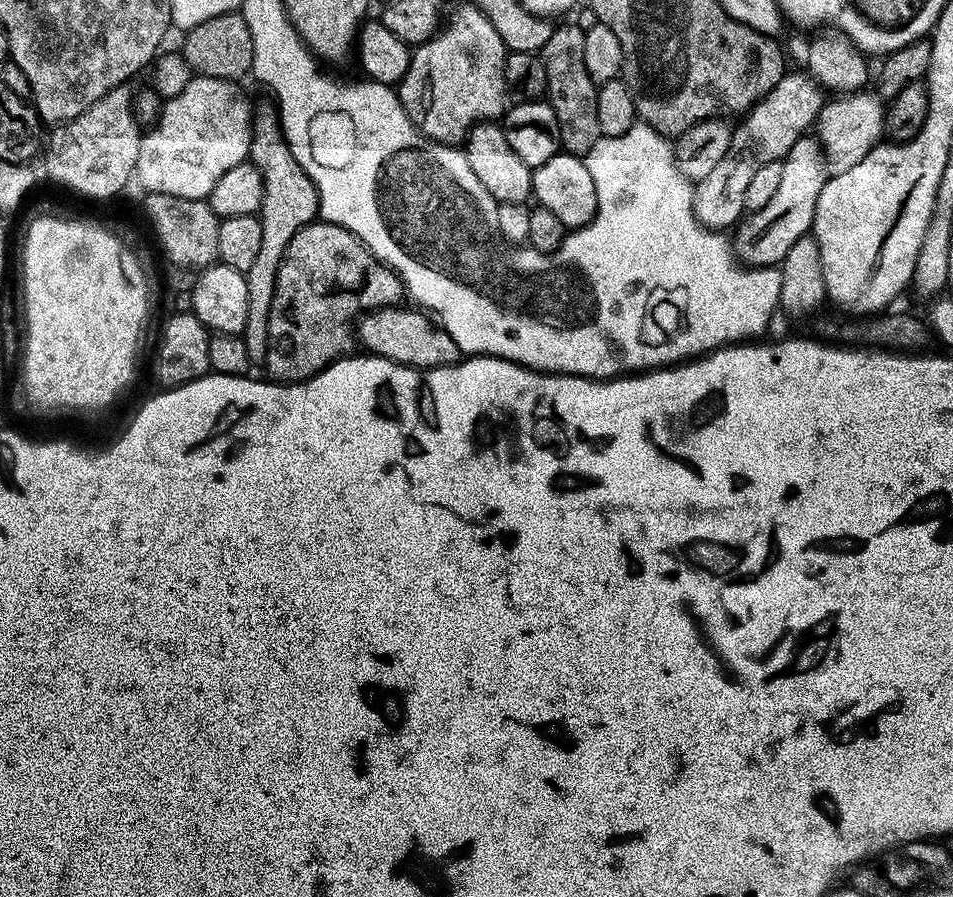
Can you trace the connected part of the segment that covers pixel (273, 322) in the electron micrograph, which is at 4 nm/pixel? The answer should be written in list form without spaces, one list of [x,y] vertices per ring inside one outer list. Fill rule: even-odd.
[[[327,222],[306,225],[290,240],[290,246],[286,248],[286,254],[278,268],[268,327],[266,367],[272,375],[269,377],[276,382],[303,382],[311,376],[317,376],[353,351],[354,321],[357,317],[377,308],[399,305],[403,301],[400,299],[405,299],[405,296],[404,284],[399,276],[380,263],[376,255],[353,232]]]

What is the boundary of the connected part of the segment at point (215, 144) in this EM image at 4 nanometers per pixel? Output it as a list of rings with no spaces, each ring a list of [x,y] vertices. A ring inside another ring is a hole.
[[[197,75],[173,100],[164,100],[158,119],[143,133],[140,142],[140,157],[136,163],[138,180],[144,190],[174,194],[178,198],[203,200],[214,190],[218,178],[226,170],[245,163],[249,159],[248,147],[252,141],[253,105],[239,92],[237,85],[230,80],[219,80]]]

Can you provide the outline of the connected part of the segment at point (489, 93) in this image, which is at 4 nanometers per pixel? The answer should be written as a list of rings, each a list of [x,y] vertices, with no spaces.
[[[472,2],[458,5],[452,17],[447,17],[446,26],[412,52],[410,66],[398,85],[404,113],[428,139],[459,145],[474,124],[503,117],[510,100],[504,83],[505,55],[498,30],[490,26],[479,9]]]

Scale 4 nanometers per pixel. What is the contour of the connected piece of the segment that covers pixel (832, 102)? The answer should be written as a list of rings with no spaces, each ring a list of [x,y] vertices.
[[[861,90],[832,98],[825,103],[814,125],[815,135],[820,141],[823,159],[833,173],[850,170],[870,150],[881,143],[884,131],[885,101],[872,90]]]

